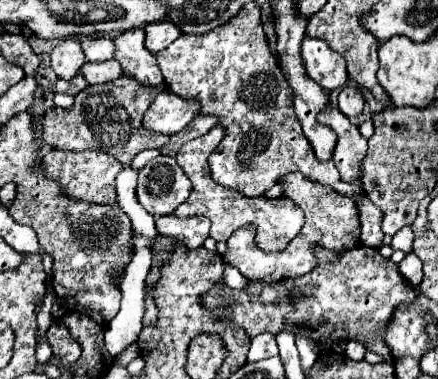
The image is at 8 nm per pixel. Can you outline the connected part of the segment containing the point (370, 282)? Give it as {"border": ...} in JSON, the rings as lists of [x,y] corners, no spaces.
{"border":[[[360,246],[344,252],[342,258],[330,250],[324,252],[322,248],[316,252],[320,266],[306,276],[286,278],[270,286],[250,282],[248,290],[230,290],[228,286],[224,288],[216,284],[204,296],[204,306],[232,316],[232,320],[242,326],[250,338],[262,332],[278,334],[280,330],[286,330],[322,344],[336,328],[344,328],[350,336],[358,336],[362,340],[370,336],[366,346],[382,354],[384,360],[392,360],[388,346],[382,344],[382,332],[390,324],[396,306],[412,302],[416,298],[416,290],[406,284],[398,266],[392,260],[382,258],[376,248]]]}

